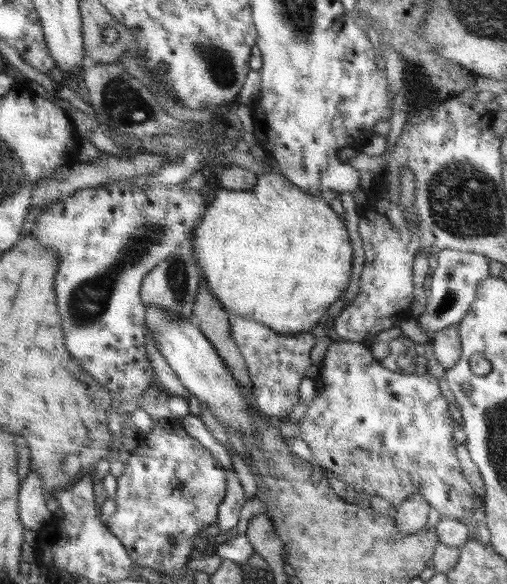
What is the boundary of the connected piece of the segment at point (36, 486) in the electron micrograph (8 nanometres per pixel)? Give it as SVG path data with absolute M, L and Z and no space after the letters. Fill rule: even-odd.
M28 474L18 496L18 514L24 530L38 530L44 522L51 522L53 514L47 510L43 485L36 474Z

